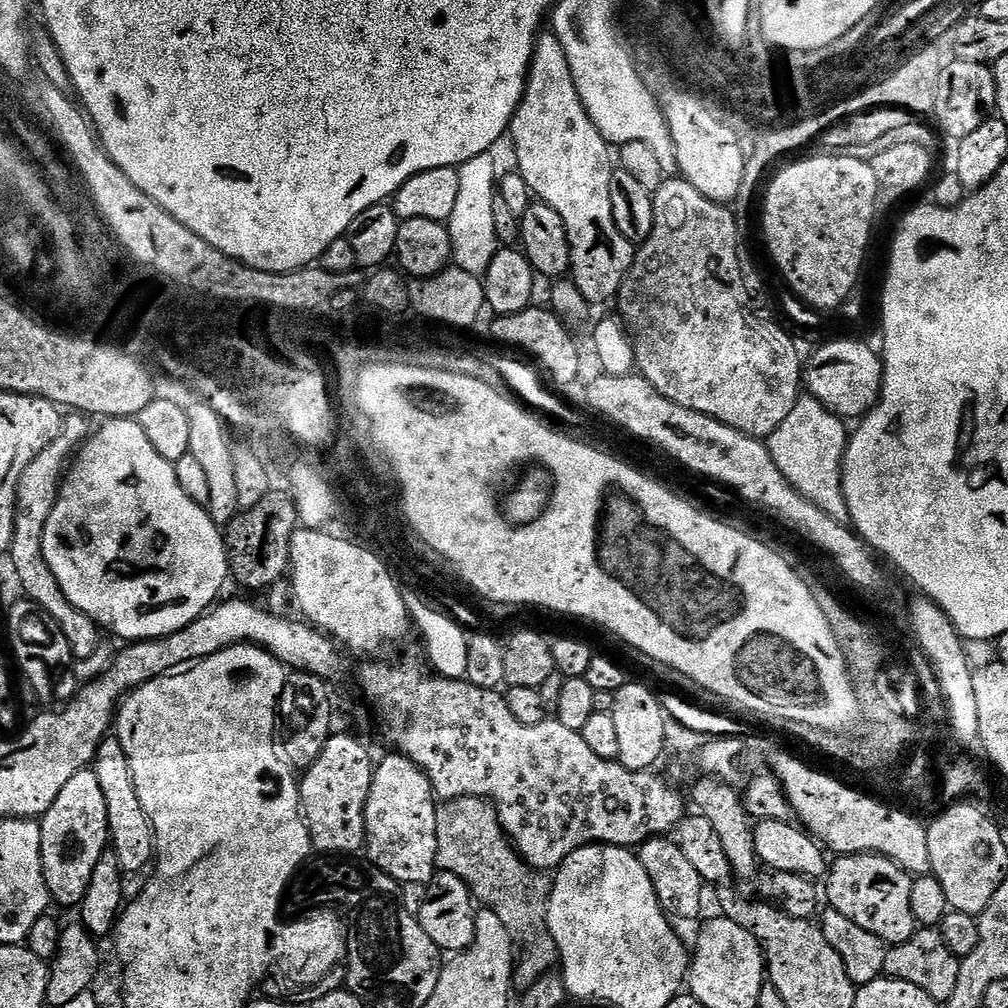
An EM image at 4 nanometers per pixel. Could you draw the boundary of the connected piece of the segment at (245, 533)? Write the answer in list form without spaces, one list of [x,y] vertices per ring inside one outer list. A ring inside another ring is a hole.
[[[271,490],[256,506],[241,511],[226,528],[228,566],[233,581],[260,592],[272,588],[290,572],[290,544],[298,526],[295,499],[287,491]]]

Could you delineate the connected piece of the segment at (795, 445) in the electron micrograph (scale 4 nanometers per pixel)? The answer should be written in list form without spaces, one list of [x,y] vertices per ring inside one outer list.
[[[802,394],[778,430],[767,437],[768,452],[775,465],[802,495],[836,522],[849,525],[849,508],[845,506],[843,463],[849,431],[845,421],[822,406],[810,394]]]

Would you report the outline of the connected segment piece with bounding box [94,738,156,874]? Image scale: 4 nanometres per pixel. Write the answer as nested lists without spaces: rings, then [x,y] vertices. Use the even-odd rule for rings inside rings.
[[[105,738],[101,742],[96,751],[94,770],[98,774],[98,783],[102,785],[102,794],[106,794],[110,844],[120,867],[128,874],[140,872],[147,864],[149,867],[153,863],[156,855],[156,838],[150,818],[146,810],[142,810],[142,802],[138,802],[138,790],[134,786],[132,767],[126,750],[122,750],[119,740]]]

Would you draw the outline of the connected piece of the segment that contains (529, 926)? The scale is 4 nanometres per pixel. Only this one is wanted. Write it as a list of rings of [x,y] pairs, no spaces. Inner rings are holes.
[[[460,797],[457,800],[443,801],[436,809],[436,825],[438,826],[437,869],[462,878],[462,882],[466,882],[466,886],[472,891],[473,897],[478,898],[483,907],[494,910],[494,914],[498,914],[498,919],[505,924],[506,930],[510,930],[515,956],[515,987],[523,990],[534,986],[539,976],[553,971],[558,964],[556,943],[548,925],[548,903],[552,893],[552,880],[540,869],[532,868],[516,851],[515,844],[509,840],[504,825],[500,823],[500,815],[496,812],[495,804],[490,800],[483,800],[482,797]]]

